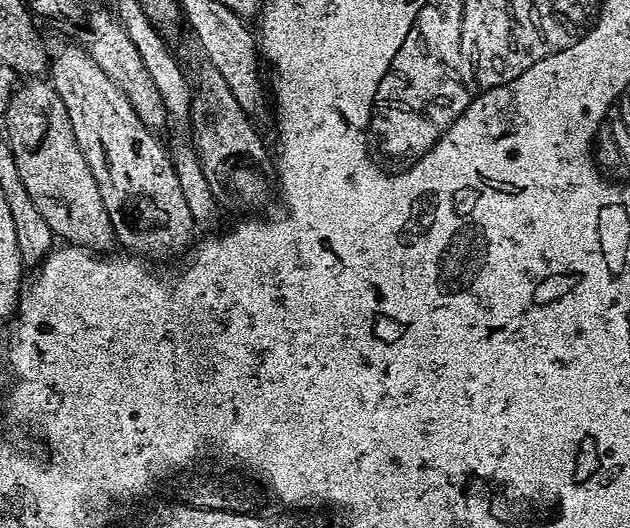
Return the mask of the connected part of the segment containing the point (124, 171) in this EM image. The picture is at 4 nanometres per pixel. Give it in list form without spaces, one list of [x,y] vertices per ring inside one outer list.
[[[73,45],[62,46],[55,58],[53,55],[48,78],[64,100],[64,108],[68,108],[76,144],[80,144],[92,176],[96,176],[100,200],[108,208],[115,239],[121,245],[123,242],[127,251],[150,260],[185,255],[196,227],[163,139],[136,116],[136,108],[128,104],[128,96],[104,74],[88,51],[81,45]]]

